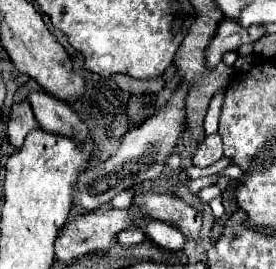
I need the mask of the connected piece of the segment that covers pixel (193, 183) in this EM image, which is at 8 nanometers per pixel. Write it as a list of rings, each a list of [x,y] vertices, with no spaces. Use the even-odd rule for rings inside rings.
[[[214,174],[214,175],[198,178],[195,180],[191,180],[189,182],[188,188],[192,193],[198,193],[204,187],[216,184],[218,179],[219,179],[218,175]]]

